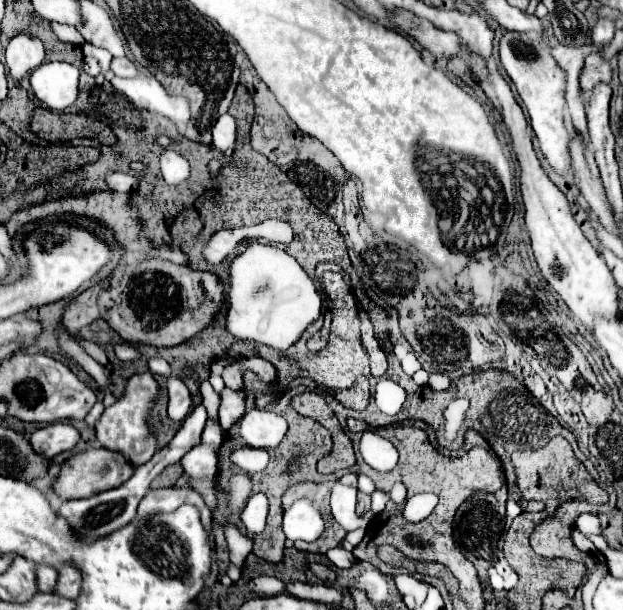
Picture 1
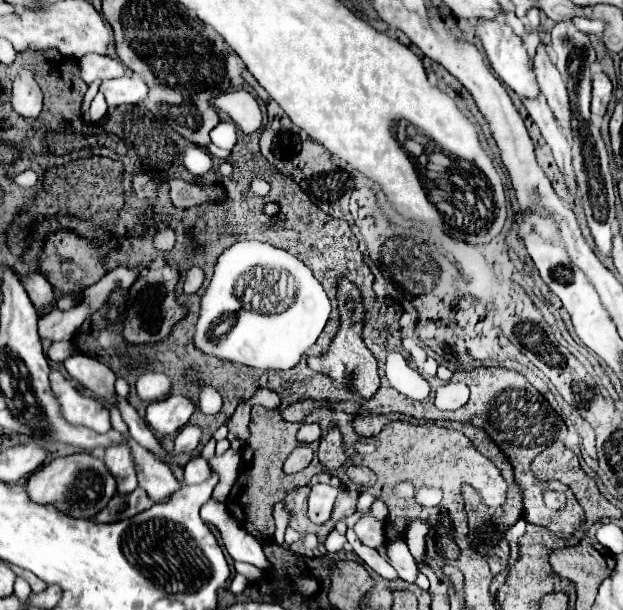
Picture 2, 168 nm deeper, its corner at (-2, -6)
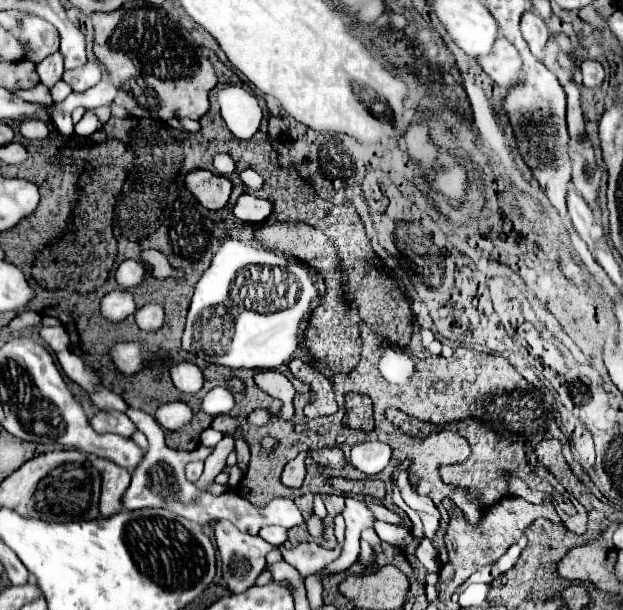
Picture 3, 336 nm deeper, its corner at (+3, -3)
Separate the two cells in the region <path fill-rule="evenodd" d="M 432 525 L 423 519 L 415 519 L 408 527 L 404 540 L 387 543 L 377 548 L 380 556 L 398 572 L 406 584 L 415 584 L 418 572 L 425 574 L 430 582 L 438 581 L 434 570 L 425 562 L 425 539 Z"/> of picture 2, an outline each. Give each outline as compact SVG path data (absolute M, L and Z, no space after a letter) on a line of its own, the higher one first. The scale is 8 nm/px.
M415 519L415 521L411 522L410 527L408 527L404 541L409 546L413 558L417 561L419 572L425 574L430 582L440 584L434 570L425 562L425 539L431 532L431 529L432 525L428 521Z
M406 541L385 542L377 550L398 572L399 579L406 584L415 584L419 569Z

